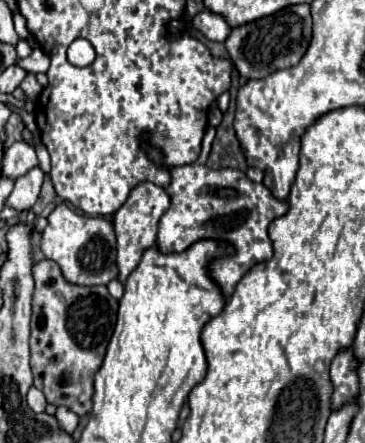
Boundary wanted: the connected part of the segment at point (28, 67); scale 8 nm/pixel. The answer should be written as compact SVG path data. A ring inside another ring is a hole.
M36 48L36 50L30 54L30 58L18 58L16 64L18 64L20 68L24 68L26 72L38 74L38 72L46 72L46 70L48 70L50 58L44 54L42 48Z

